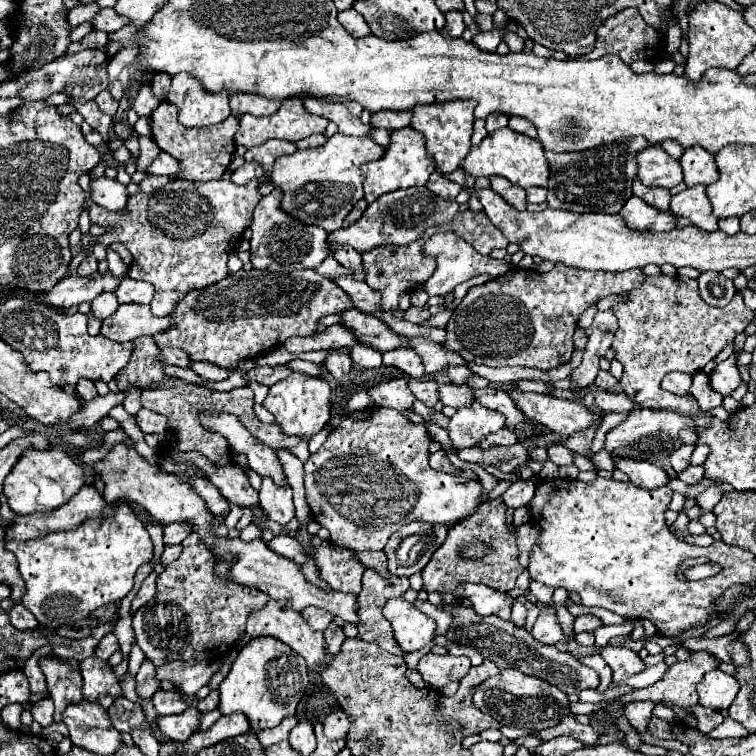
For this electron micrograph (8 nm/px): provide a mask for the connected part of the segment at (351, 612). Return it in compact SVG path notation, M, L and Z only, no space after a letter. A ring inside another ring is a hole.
M230 539L230 541L218 541L218 553L222 553L222 557L230 557L230 553L238 553L238 561L234 565L234 569L230 569L230 575L236 583L242 583L246 587L256 587L264 593L268 593L270 597L278 597L278 599L288 599L292 603L292 607L296 611L302 611L310 605L314 607L322 607L322 609L330 609L330 613L334 613L336 617L344 619L346 623L358 625L358 597L352 593L340 593L340 591L324 591L318 585L312 585L310 581L306 581L302 567L278 553L274 553L266 543L254 539L250 543L242 541L242 539Z

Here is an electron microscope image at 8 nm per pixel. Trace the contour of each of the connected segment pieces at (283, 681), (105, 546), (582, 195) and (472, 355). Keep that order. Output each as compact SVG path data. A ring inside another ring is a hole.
M254 637L232 663L230 673L220 683L220 705L224 715L246 713L252 731L276 727L282 719L292 717L308 687L306 661L276 637Z
M128 501L114 503L112 517L84 521L74 531L48 533L12 545L20 575L26 583L24 607L40 625L62 627L84 619L94 609L120 601L134 585L136 569L152 561L154 543Z
M640 135L574 153L552 153L544 149L550 163L548 207L576 213L620 213L632 197L632 181L638 175L636 155L646 147L650 147L650 143Z
M554 265L548 273L536 273L526 269L510 269L506 275L496 277L480 287L472 287L464 301L452 313L446 325L446 347L456 351L464 361L482 363L488 367L536 367L542 371L554 369L566 361L570 361L574 353L574 331L578 325L578 317L598 299L638 289L646 275L642 269L630 269L622 273L606 273L606 271L582 271L582 269L566 269L564 265Z

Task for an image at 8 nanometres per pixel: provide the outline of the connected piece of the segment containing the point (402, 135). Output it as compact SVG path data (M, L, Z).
M412 127L394 131L392 143L386 149L386 157L382 157L378 161L372 161L372 163L366 163L362 167L362 171L366 175L366 179L364 179L364 193L366 193L364 199L368 203L372 203L384 193L390 193L390 191L396 191L396 189L408 189L408 187L414 187L414 185L426 185L426 181L428 181L428 177L434 169L436 169L436 165L434 165L434 159L426 153L422 133L414 131Z

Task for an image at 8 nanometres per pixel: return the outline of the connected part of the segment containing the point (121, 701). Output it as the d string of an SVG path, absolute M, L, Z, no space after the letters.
M118 697L114 699L114 703L110 705L108 709L108 715L110 715L110 721L112 725L118 729L118 731L126 731L130 733L134 727L142 727L146 731L150 731L146 719L144 719L144 713L142 713L142 707L128 701L126 697Z

